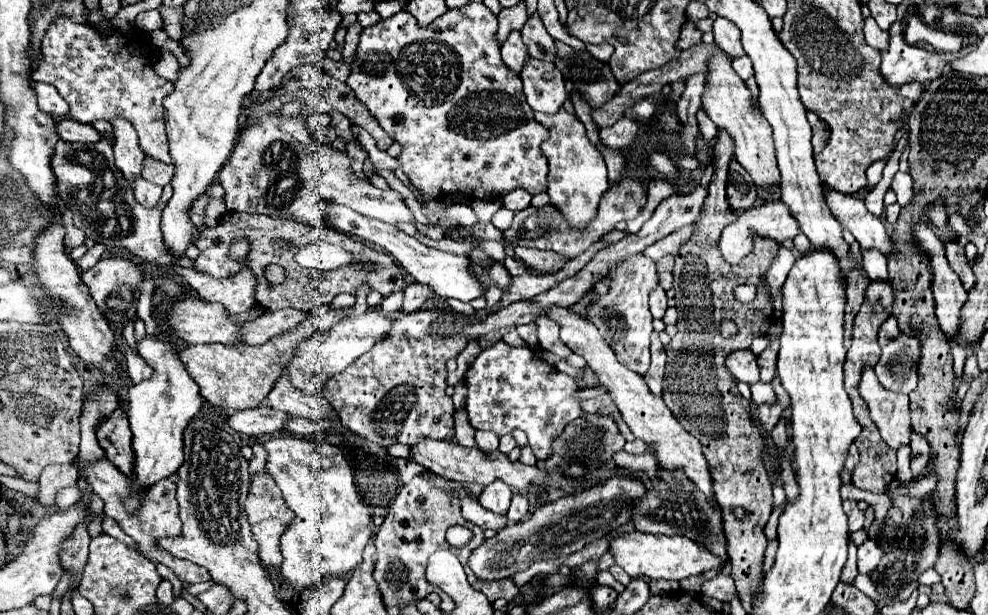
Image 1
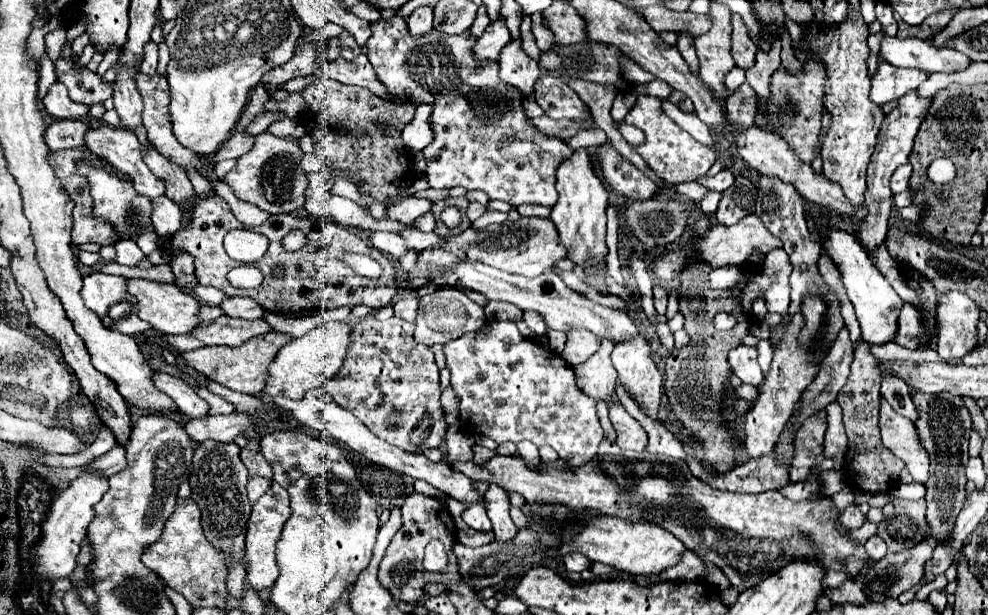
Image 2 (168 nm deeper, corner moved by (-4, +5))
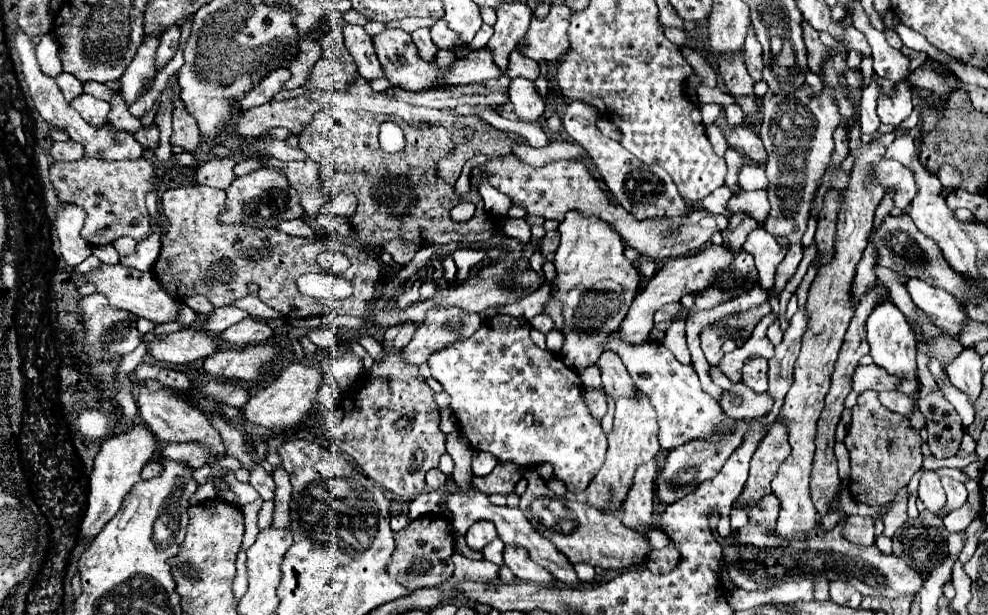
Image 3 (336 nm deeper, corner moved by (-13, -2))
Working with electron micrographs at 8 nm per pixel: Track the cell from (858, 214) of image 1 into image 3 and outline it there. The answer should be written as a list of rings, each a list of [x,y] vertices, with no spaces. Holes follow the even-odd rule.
[[[724,113],[718,117],[716,125],[722,129],[730,147],[740,145],[740,149],[744,149],[744,153],[748,153],[756,163],[764,163],[768,159],[768,155],[764,153],[764,145],[760,145],[760,137],[754,133],[754,129],[738,125],[732,133],[728,133],[728,129],[724,129]]]

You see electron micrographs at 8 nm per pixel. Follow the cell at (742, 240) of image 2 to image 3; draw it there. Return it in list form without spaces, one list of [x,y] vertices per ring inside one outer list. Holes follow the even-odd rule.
[[[710,245],[706,247],[704,251],[696,253],[696,255],[690,255],[690,257],[674,257],[674,259],[668,259],[662,269],[644,285],[644,289],[636,295],[634,303],[632,303],[632,309],[628,311],[626,319],[622,321],[620,325],[620,337],[630,343],[630,345],[644,345],[648,343],[648,335],[652,333],[654,329],[654,323],[652,323],[652,317],[654,313],[666,305],[666,303],[676,303],[680,301],[680,297],[684,293],[692,293],[692,291],[698,291],[698,289],[704,289],[708,283],[712,283],[712,277],[716,277],[718,271],[726,269],[730,263],[732,263],[732,257],[734,253],[728,253],[728,249],[724,249],[724,245]]]

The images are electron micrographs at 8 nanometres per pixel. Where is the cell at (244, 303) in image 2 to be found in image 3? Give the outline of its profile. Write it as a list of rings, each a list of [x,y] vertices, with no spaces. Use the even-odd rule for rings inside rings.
[[[244,319],[232,327],[228,327],[224,333],[220,333],[220,341],[228,347],[244,347],[244,345],[256,345],[272,339],[272,329],[256,319]]]

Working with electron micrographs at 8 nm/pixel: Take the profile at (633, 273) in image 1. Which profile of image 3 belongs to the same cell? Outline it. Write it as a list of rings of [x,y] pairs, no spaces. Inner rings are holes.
[[[638,393],[636,401],[624,401],[624,399],[616,401],[614,427],[608,433],[608,453],[602,469],[598,471],[598,475],[592,479],[592,483],[584,493],[575,494],[568,491],[565,497],[568,500],[588,503],[596,509],[604,509],[604,507],[620,509],[620,503],[626,501],[626,495],[634,485],[634,475],[638,465],[654,459],[656,453],[660,451],[656,435],[658,435],[656,411],[652,409],[652,403],[648,401],[648,397]]]

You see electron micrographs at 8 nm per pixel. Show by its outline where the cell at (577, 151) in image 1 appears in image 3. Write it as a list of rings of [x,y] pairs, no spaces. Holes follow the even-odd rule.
[[[576,211],[566,213],[558,231],[562,239],[556,249],[556,277],[550,281],[550,287],[552,295],[562,301],[564,345],[560,355],[568,367],[582,371],[598,361],[602,345],[606,343],[606,339],[590,339],[586,335],[596,331],[610,335],[618,331],[640,289],[640,271],[636,265],[626,261],[622,237],[598,217],[584,217]]]

